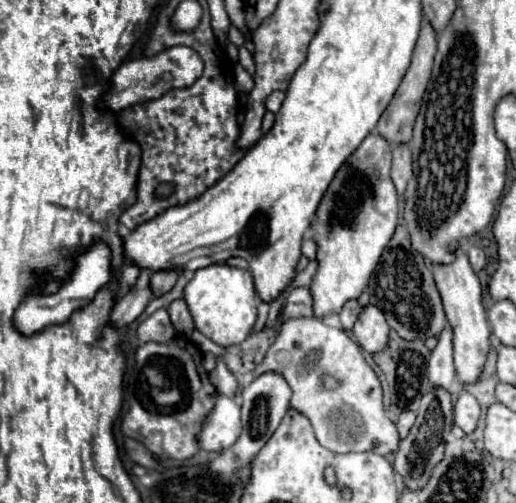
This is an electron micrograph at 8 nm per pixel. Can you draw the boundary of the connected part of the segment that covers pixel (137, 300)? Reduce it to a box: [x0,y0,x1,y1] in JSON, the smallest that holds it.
[111,269,153,327]

